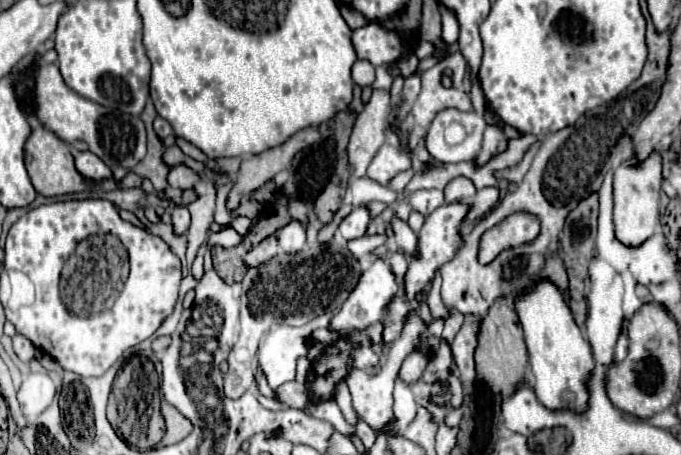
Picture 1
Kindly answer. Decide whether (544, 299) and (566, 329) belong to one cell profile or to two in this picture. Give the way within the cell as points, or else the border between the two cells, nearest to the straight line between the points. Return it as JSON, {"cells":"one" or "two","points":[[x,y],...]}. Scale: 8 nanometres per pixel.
{"cells":"one","points":[[554,314]]}

